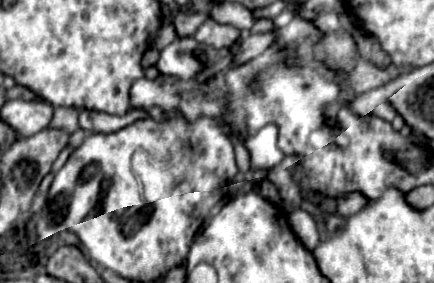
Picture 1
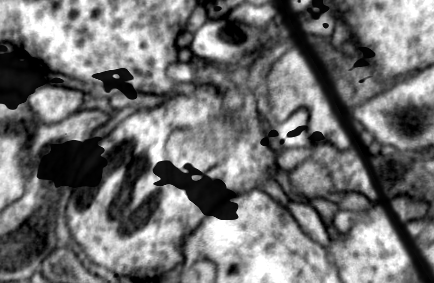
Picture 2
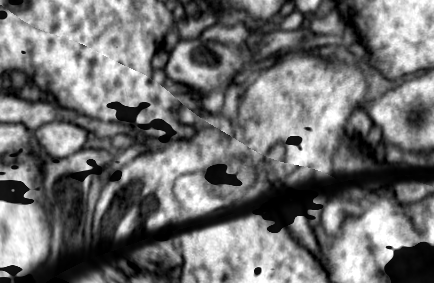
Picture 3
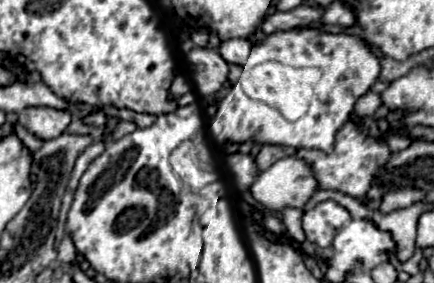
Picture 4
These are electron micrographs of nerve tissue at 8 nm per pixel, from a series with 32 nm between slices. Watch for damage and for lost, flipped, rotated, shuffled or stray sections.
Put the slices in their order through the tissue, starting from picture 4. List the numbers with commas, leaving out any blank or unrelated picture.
4, 3, 2, 1

